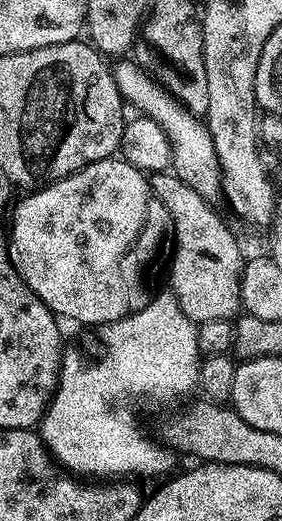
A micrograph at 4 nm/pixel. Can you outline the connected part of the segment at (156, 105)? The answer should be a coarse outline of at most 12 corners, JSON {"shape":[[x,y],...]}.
{"shape":[[133,62],[111,71],[122,99],[155,120],[172,173],[220,199],[221,165],[204,121]]}

